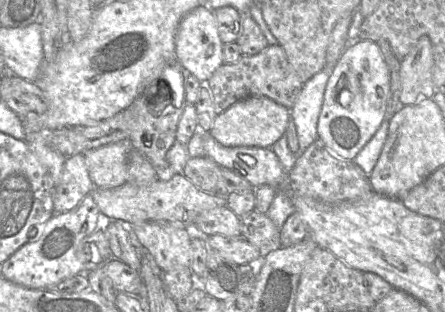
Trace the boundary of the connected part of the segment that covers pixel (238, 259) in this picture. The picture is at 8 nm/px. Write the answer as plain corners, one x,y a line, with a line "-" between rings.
211,235
204,238
208,247
237,265
248,264
261,256
259,249
242,236
226,237
224,235

